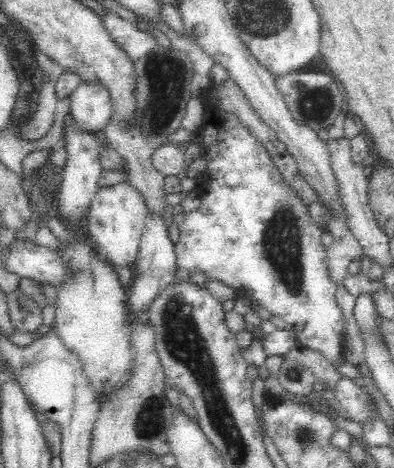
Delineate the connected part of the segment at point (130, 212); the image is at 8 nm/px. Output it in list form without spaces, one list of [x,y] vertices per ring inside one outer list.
[[[123,177],[118,183],[100,187],[96,191],[85,225],[93,241],[106,254],[105,258],[108,258],[110,263],[132,267],[139,252],[146,215],[147,208],[142,195]]]

